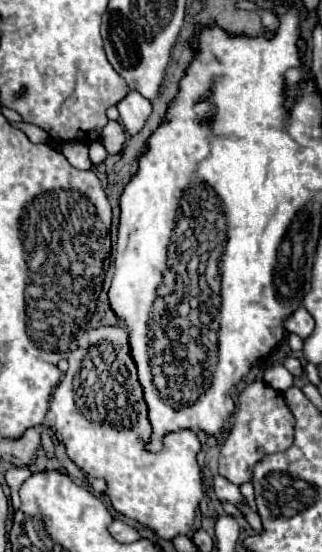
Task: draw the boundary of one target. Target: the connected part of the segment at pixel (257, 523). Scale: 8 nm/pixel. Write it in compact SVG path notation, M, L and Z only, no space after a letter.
M246 502L238 504L238 508L240 508L240 510L246 514L246 520L248 520L248 524L254 528L254 532L264 532L264 526L262 526L260 516L258 516L256 512L252 512L252 510L248 508L248 504L246 504Z

